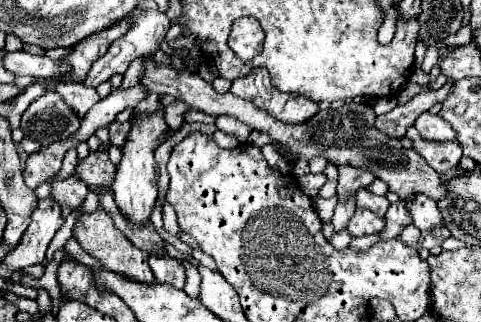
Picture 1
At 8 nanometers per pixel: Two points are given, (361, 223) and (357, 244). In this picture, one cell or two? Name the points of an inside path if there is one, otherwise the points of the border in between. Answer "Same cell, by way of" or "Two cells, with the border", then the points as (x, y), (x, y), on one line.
Two cells, with the border (351, 237), (362, 237), (380, 233)

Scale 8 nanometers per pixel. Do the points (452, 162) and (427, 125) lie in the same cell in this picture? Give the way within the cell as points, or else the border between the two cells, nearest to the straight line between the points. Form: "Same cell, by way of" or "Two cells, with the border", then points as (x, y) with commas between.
Two cells, with the border (414, 125), (414, 128), (416, 128), (416, 130), (420, 132), (420, 136), (424, 140), (436, 142), (451, 142), (456, 140)

